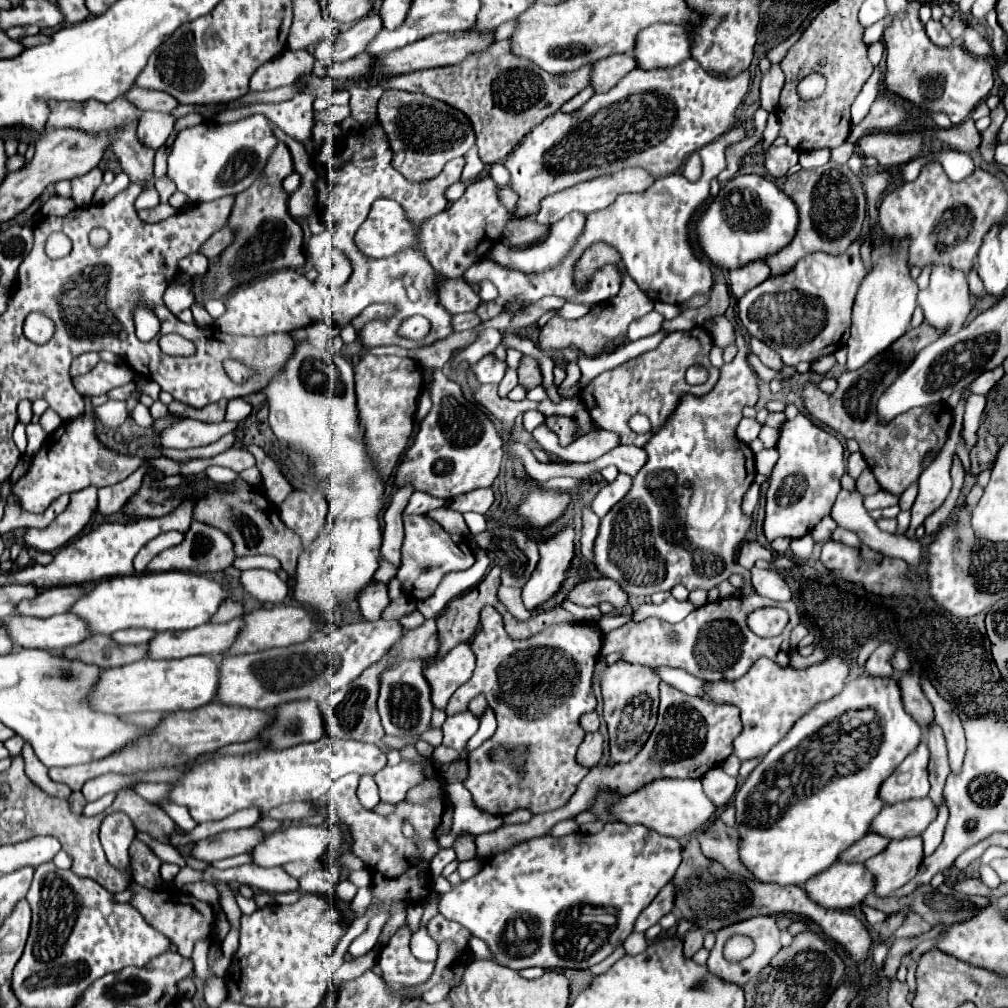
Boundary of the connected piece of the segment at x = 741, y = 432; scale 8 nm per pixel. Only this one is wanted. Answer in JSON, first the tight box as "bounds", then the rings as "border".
{"bounds":[737,417,761,443],"border":[[[743,417],[743,421],[737,427],[737,437],[743,443],[751,443],[759,435],[759,431],[761,431],[761,425],[757,423],[757,419],[745,419]]]}

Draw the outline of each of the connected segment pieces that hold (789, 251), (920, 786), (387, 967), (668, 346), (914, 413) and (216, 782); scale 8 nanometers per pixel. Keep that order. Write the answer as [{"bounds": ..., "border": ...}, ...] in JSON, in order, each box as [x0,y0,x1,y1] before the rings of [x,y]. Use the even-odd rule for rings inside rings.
[{"bounds":[767,163,867,273],"border":[[[825,163],[815,169],[801,169],[799,173],[787,177],[783,191],[793,197],[799,205],[799,233],[795,241],[787,249],[775,253],[775,257],[767,257],[767,265],[771,265],[771,273],[785,273],[795,265],[795,261],[803,259],[809,253],[825,251],[825,253],[843,253],[861,233],[867,209],[865,209],[865,193],[859,177],[847,165]]]},{"bounds":[879,741,929,805],"border":[[[921,741],[919,747],[905,757],[905,761],[895,769],[887,781],[883,781],[879,789],[879,797],[883,797],[885,803],[893,805],[907,799],[921,799],[929,795],[929,749],[927,743]]]},{"bounds":[377,925,433,995],"border":[[[403,925],[381,949],[377,961],[389,989],[399,995],[405,995],[405,987],[425,983],[433,973],[433,963],[419,961],[411,955],[409,939],[411,939],[411,929],[409,925]]]},{"bounds":[581,329,719,447],"border":[[[699,329],[699,337],[695,337],[691,331],[673,331],[667,333],[667,337],[659,343],[657,349],[647,351],[613,371],[601,373],[587,387],[581,389],[581,399],[589,409],[593,423],[599,429],[619,433],[623,445],[643,447],[645,441],[663,425],[669,413],[677,407],[681,393],[703,395],[715,387],[719,379],[719,369],[715,369],[709,361],[711,347],[713,347],[713,339],[705,329]],[[691,365],[703,365],[709,369],[709,381],[705,385],[685,385],[685,371]],[[633,413],[645,413],[651,419],[651,433],[637,435],[635,431],[629,429],[627,421]]]},{"bounds":[801,323,951,495],"border":[[[923,323],[917,329],[909,329],[909,333],[895,341],[891,349],[871,359],[863,369],[845,371],[839,377],[839,387],[835,389],[835,393],[827,395],[811,381],[807,381],[801,391],[803,405],[815,419],[825,423],[833,431],[839,431],[845,439],[855,439],[859,443],[859,451],[865,455],[865,461],[869,463],[869,469],[873,471],[881,489],[893,495],[901,495],[913,481],[917,481],[921,473],[921,461],[931,449],[941,451],[947,439],[947,429],[951,425],[951,407],[943,403],[941,413],[939,405],[909,409],[907,413],[895,417],[895,421],[879,425],[875,417],[875,401],[881,397],[887,385],[891,385],[895,377],[899,377],[899,373],[903,373],[903,369],[915,359],[919,349],[927,347],[937,337],[941,337],[941,333],[935,333],[931,325]]]},{"bounds":[169,733,387,823],"border":[[[325,733],[315,743],[301,743],[301,745],[295,745],[289,749],[263,749],[259,753],[247,753],[247,755],[219,755],[219,757],[213,757],[213,759],[197,763],[197,765],[195,765],[195,761],[191,761],[191,767],[177,781],[171,781],[169,799],[175,805],[187,807],[191,817],[197,823],[225,819],[231,813],[249,809],[249,807],[257,807],[259,813],[265,815],[267,811],[271,811],[283,803],[323,799],[335,779],[339,779],[347,773],[375,775],[385,765],[387,765],[387,755],[377,745],[359,743],[359,741],[343,741],[343,739],[335,739],[329,733]]]}]

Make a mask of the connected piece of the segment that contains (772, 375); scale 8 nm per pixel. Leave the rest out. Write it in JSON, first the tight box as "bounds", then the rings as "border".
{"bounds":[747,351,777,381],"border":[[[747,351],[747,359],[749,359],[749,365],[757,371],[757,375],[763,379],[763,381],[771,381],[771,379],[777,379],[777,371],[771,371],[769,367],[765,367],[759,359],[755,359],[755,355],[751,351]]]}

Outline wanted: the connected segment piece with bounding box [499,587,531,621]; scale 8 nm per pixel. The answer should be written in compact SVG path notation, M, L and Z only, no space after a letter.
M499 587L499 601L503 605L507 605L507 609L519 619L519 621L525 621L529 619L529 611L525 609L523 601L521 601L521 589L517 587Z

